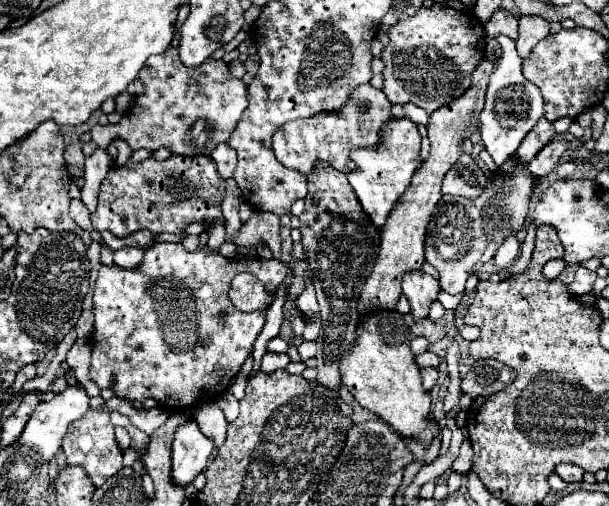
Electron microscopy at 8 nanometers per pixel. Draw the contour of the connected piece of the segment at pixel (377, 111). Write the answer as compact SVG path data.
M369 83L361 85L357 91L353 91L353 97L337 109L337 111L321 111L313 117L295 119L273 135L273 151L275 157L291 169L297 169L305 175L313 169L315 161L325 161L335 169L341 169L343 173L353 171L353 161L349 159L351 147L371 147L377 143L381 125L391 117L391 103L385 97L383 91L373 89Z

